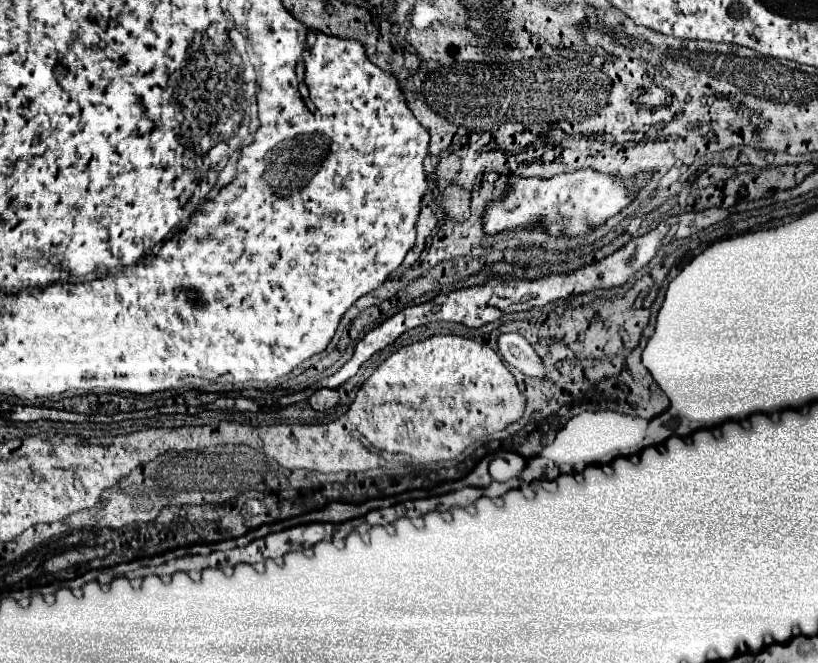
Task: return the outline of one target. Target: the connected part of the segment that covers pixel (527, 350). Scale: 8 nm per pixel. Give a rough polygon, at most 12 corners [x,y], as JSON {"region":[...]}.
{"region":[[523,335],[497,337],[501,357],[521,373],[545,377],[541,357]]}

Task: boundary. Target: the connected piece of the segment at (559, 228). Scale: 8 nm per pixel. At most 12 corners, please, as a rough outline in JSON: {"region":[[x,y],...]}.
{"region":[[581,169],[513,179],[485,211],[485,231],[541,223],[585,235],[631,203],[627,181]]}

